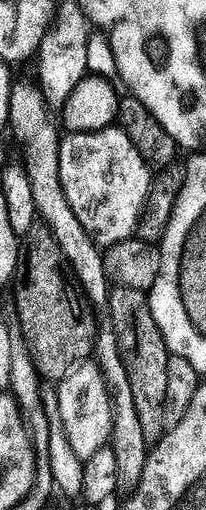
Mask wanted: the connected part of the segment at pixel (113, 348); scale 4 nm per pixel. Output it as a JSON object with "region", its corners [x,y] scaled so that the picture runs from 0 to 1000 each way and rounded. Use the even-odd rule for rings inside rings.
{"region":[[[524,616],[481,622],[476,661],[461,665],[456,702],[476,724],[515,749],[524,771],[549,794],[549,849],[534,857],[544,876],[573,892],[587,951],[655,955],[684,937],[728,876],[709,869],[694,839],[660,808],[655,778],[641,776],[641,757],[621,747],[621,729],[602,722],[597,702],[583,698],[578,675],[563,671],[553,633]]]}

